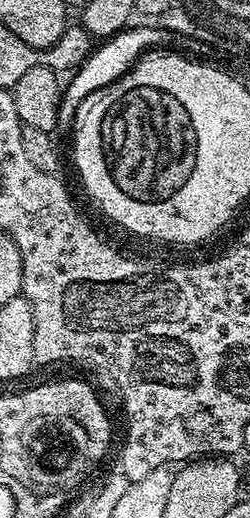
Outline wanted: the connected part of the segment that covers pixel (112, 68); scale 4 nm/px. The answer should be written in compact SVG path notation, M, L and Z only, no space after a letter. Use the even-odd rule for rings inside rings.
M143 25L141 29L135 27L128 28L122 32L117 32L105 42L102 42L89 56L89 59L83 66L79 67L70 83L67 83L62 90L62 96L59 107L59 117L56 119L56 130L58 132L68 132L73 125L73 119L77 115L79 105L86 99L90 93L106 87L115 80L120 79L126 71L129 70L144 54L151 45L171 45L177 41L175 33L167 29L157 29L151 25Z

